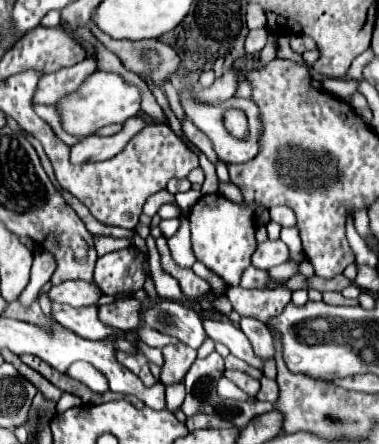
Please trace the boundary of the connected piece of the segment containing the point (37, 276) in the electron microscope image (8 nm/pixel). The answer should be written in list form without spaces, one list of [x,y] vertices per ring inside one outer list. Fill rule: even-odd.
[[[36,247],[34,249],[34,265],[32,265],[32,279],[28,283],[28,287],[22,291],[20,295],[20,303],[22,305],[30,305],[36,297],[36,293],[40,291],[40,287],[50,281],[52,273],[56,269],[56,259],[50,251],[46,251],[44,247]]]

